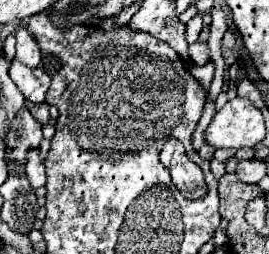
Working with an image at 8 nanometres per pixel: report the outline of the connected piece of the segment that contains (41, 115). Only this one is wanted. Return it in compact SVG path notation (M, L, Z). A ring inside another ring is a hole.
M27 102L25 104L27 108L29 108L29 112L33 114L33 118L41 124L41 126L45 126L45 124L49 124L51 120L49 120L49 106L47 104L41 104L41 106L33 106L31 102Z

